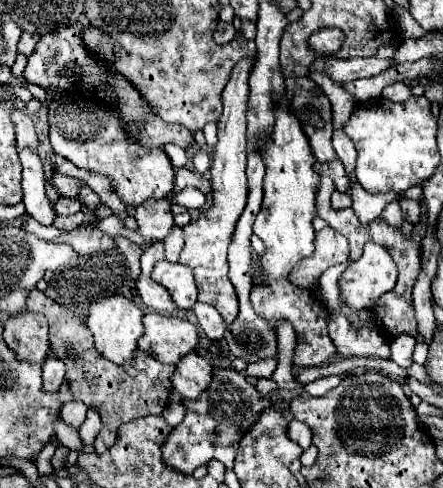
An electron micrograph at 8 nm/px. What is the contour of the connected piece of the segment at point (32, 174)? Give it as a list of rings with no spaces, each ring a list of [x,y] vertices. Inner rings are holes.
[[[21,151],[19,161],[23,165],[23,203],[27,215],[37,219],[41,225],[53,225],[57,211],[47,197],[43,181],[43,165],[35,151]]]

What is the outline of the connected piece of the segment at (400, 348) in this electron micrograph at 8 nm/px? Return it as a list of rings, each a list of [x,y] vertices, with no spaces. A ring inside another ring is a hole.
[[[399,335],[395,341],[391,341],[391,359],[399,365],[399,367],[411,367],[413,359],[413,347],[415,347],[415,337],[413,335]]]

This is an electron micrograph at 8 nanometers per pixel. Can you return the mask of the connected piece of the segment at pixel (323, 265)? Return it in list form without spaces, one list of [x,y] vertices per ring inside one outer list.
[[[325,227],[315,235],[315,251],[311,257],[297,263],[291,271],[291,283],[297,287],[313,287],[317,279],[333,265],[349,261],[347,239],[331,227]]]

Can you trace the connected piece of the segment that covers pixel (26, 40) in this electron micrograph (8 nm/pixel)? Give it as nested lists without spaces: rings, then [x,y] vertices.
[[[23,33],[21,39],[19,39],[19,45],[17,45],[19,53],[23,53],[23,55],[29,57],[33,53],[37,41],[39,41],[39,35],[35,35],[35,33]]]

